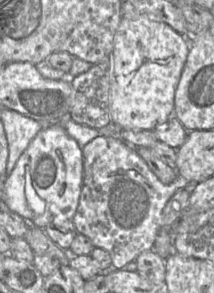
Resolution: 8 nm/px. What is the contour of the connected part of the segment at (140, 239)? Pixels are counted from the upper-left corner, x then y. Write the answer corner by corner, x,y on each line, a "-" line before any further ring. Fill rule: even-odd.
100,135
82,149
83,185
72,220
78,233
110,254
114,270
124,269
141,253
152,250
167,202
178,190
191,187
181,176
169,184
160,181
135,148
118,137

